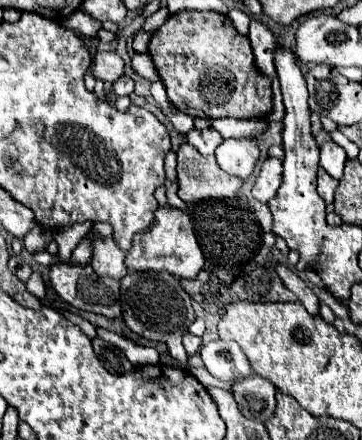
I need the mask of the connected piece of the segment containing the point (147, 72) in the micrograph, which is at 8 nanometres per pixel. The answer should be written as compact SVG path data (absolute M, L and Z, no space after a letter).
M136 53L136 55L132 55L132 69L138 75L142 75L144 79L148 79L148 81L158 79L158 71L154 71L154 63L152 63L152 59L150 59L148 53L142 53L142 55Z

